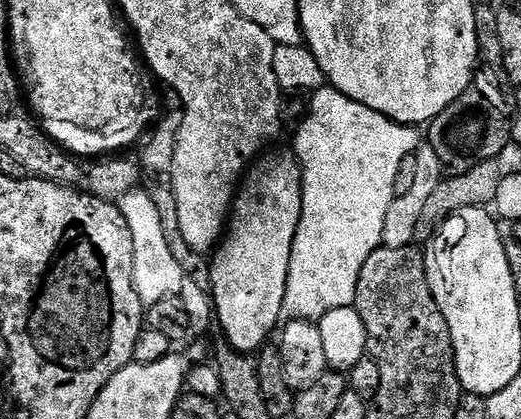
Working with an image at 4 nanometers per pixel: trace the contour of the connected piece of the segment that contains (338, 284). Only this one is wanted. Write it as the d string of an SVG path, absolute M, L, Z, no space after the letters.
M332 88L316 91L308 104L309 112L295 131L297 139L291 143L297 163L301 165L303 208L291 252L284 313L290 319L319 320L327 312L335 312L335 308L353 306L359 272L363 272L367 256L382 247L383 223L387 220L387 208L391 208L395 197L399 164L403 164L407 156L417 153L423 134L418 127L392 122L387 116Z

